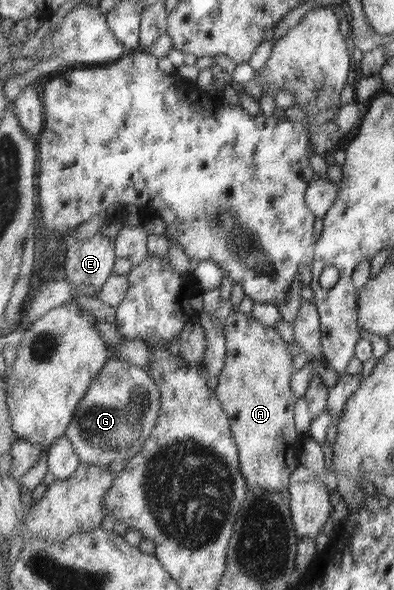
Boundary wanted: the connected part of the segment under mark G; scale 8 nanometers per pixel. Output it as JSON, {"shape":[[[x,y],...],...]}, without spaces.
{"shape":[[[113,358],[93,378],[66,431],[82,463],[109,466],[115,460],[135,457],[148,442],[162,416],[162,393],[145,368]]]}

